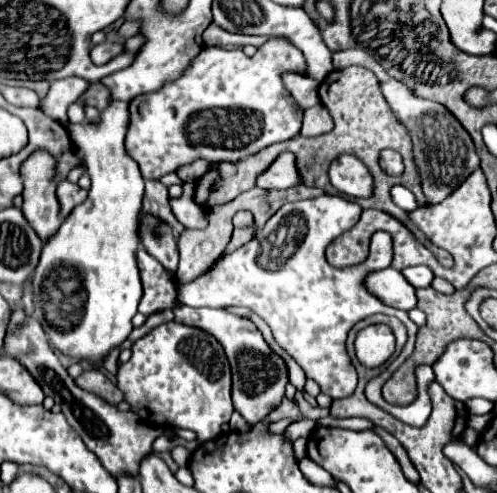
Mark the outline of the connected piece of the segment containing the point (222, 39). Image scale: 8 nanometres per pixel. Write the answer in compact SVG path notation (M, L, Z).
M211 23L205 31L203 31L203 43L207 47L225 47L225 45L235 45L235 47L243 47L243 45L255 45L259 47L263 41L267 41L267 37L251 37L251 35L237 35L237 33L229 33L225 29L221 29L219 25Z

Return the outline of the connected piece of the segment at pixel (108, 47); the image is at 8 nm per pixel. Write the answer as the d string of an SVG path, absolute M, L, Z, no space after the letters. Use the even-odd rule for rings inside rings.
M105 41L105 43L99 43L99 45L91 47L91 61L95 65L103 65L119 53L123 53L123 43L107 43Z

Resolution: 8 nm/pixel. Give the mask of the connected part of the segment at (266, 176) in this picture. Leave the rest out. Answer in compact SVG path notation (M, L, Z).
M281 153L261 175L257 175L255 187L259 189L287 189L297 185L295 157L291 153Z

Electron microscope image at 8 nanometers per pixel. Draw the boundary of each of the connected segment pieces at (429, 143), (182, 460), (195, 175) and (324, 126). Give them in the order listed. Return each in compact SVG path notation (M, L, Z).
M345 49L339 53L333 53L333 69L335 71L345 69L349 65L361 65L361 67L367 67L373 73L377 73L381 93L383 93L387 105L391 107L393 115L405 125L405 129L411 137L411 151L415 157L421 187L423 187L427 201L441 203L443 199L447 199L479 167L479 157L475 153L469 133L461 127L459 121L455 121L455 117L443 105L415 97L403 83L389 77L385 73L385 69L365 49Z
M177 445L173 451L171 451L171 457L175 459L175 463L179 467L187 467L189 465L189 449L183 447L183 445Z
M199 159L199 161L193 161L193 163L189 163L189 165L183 165L183 167L179 167L177 169L177 175L183 179L183 181L187 181L187 183L195 183L203 173L207 173L209 171L209 161L203 161L203 159Z
M315 105L303 113L303 129L301 129L303 137L323 135L331 129L333 129L333 121L329 111L323 105Z

